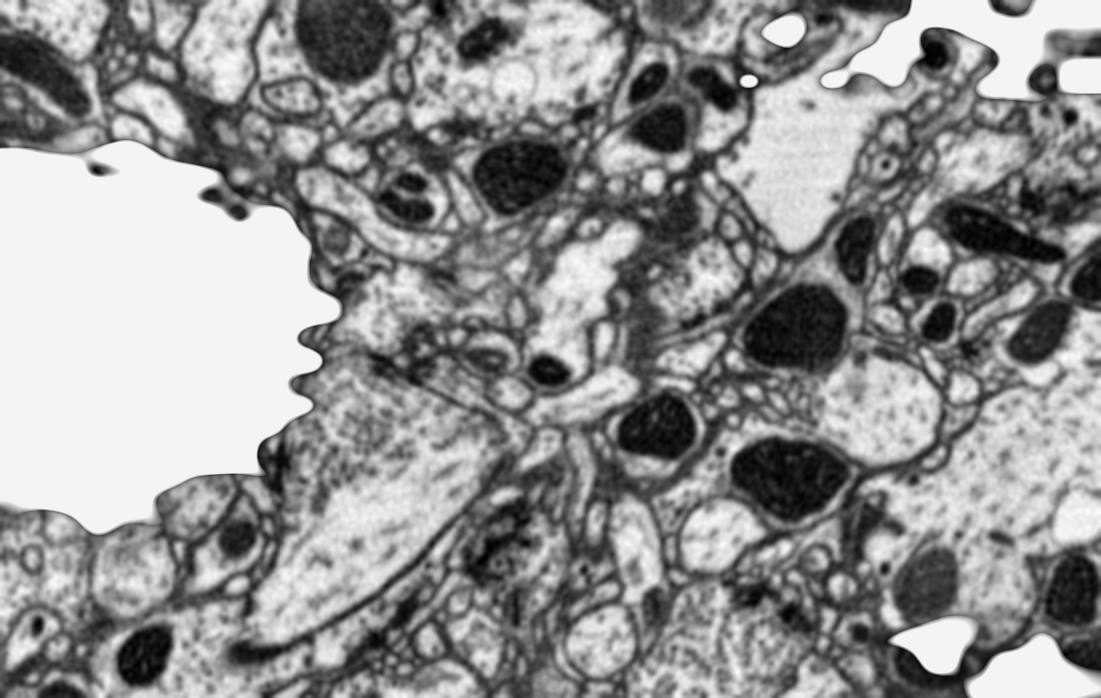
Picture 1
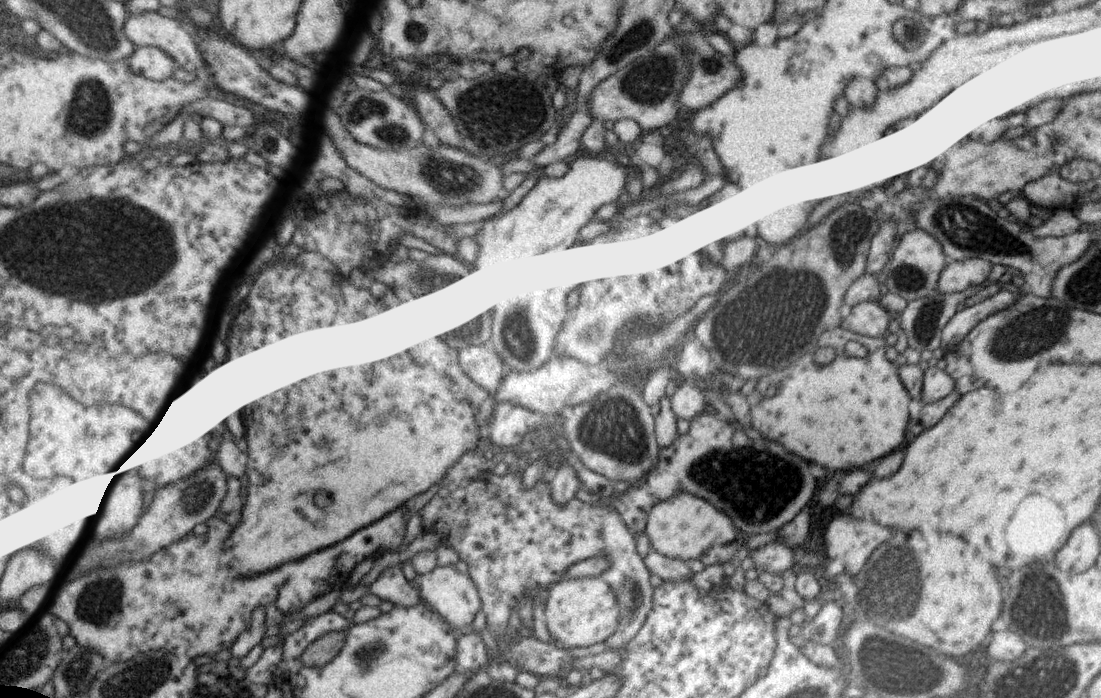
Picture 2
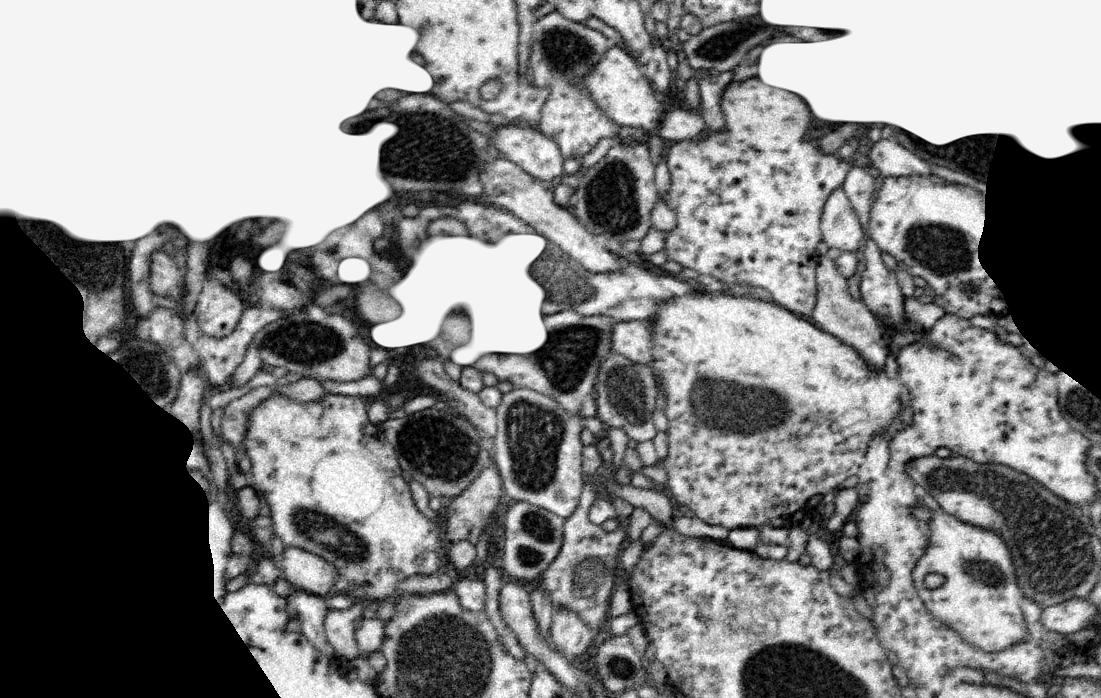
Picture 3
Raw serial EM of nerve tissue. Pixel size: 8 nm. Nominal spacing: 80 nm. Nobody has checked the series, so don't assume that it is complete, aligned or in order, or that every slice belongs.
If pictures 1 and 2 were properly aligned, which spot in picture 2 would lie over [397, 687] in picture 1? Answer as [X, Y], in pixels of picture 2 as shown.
[359, 633]

